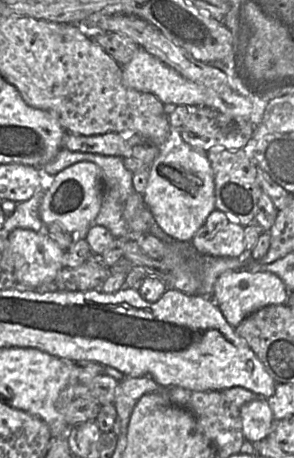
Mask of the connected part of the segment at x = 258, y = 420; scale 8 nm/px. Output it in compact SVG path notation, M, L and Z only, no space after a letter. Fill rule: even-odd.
M258 398L240 408L242 432L247 442L258 442L270 436L274 415L267 398Z

